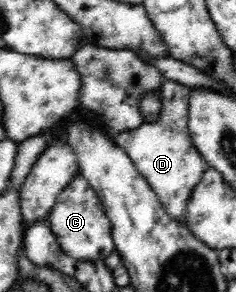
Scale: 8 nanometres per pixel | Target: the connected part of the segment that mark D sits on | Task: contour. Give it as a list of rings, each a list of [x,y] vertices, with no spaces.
[[[165,79],[162,83],[162,113],[154,123],[143,123],[141,126],[112,134],[115,145],[123,148],[133,161],[135,168],[145,178],[149,186],[159,197],[168,215],[185,225],[185,204],[191,194],[191,188],[201,180],[203,173],[210,167],[201,158],[197,147],[192,143],[188,132],[188,98],[192,90],[176,81]]]

